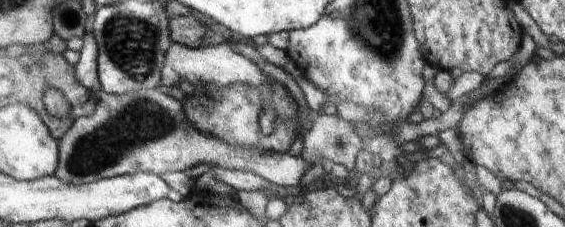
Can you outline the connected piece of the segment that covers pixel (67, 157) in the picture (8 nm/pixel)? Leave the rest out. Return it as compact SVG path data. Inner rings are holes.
M139 89L123 95L96 92L96 105L92 114L79 117L59 138L59 159L55 169L57 179L71 185L88 184L103 178L127 176L136 173L165 175L186 171L197 165L212 168L237 169L263 177L274 185L295 187L310 169L308 161L291 157L287 152L241 151L223 145L213 137L205 137L191 123L185 121L181 103L165 95L161 89Z

